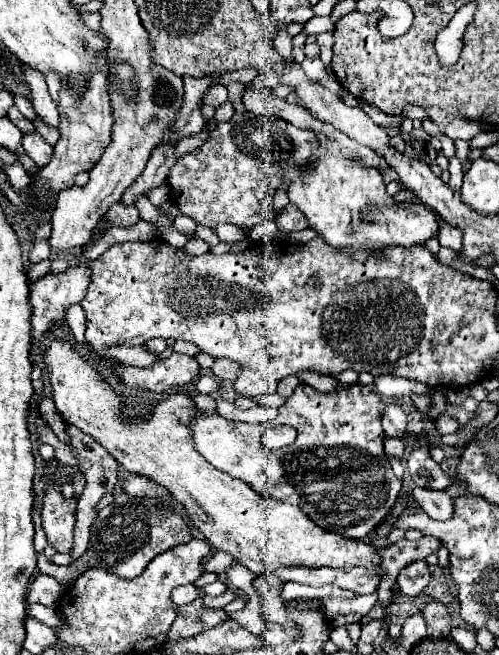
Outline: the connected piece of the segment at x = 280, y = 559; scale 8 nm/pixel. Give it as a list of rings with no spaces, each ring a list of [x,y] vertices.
[[[56,340],[48,352],[46,352],[46,364],[48,364],[48,378],[52,386],[52,398],[64,420],[82,432],[94,436],[128,472],[146,476],[160,486],[164,486],[180,504],[184,504],[186,512],[190,514],[192,524],[204,534],[204,538],[222,552],[232,554],[242,566],[246,566],[254,574],[266,574],[276,568],[342,568],[350,570],[354,566],[366,568],[374,572],[376,576],[384,576],[384,570],[380,568],[380,556],[372,544],[366,544],[362,540],[352,540],[338,536],[334,532],[328,532],[320,528],[316,522],[312,522],[300,508],[294,508],[290,504],[264,498],[256,490],[252,490],[248,484],[244,484],[238,478],[232,478],[218,468],[214,468],[196,448],[194,440],[190,436],[190,420],[198,416],[198,408],[194,400],[186,394],[172,394],[160,404],[154,406],[154,412],[140,422],[132,422],[130,418],[124,418],[120,414],[122,396],[114,394],[104,380],[100,378],[100,372],[94,364],[84,360],[68,342]]]

